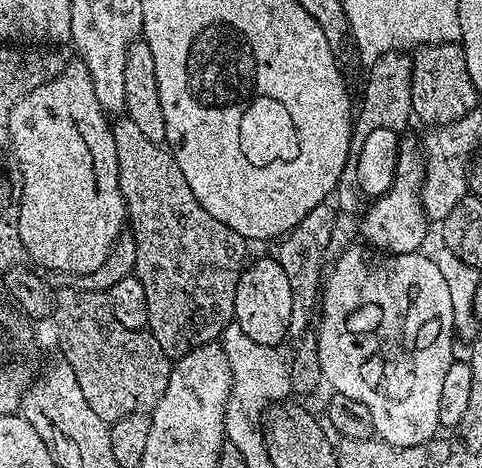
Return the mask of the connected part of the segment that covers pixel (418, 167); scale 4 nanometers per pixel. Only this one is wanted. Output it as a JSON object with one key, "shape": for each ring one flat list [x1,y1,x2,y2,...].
{"shape":[[400,151,392,188,374,202,368,203,359,218,359,232,362,239,367,239,364,241,370,247,393,256,418,252,424,247,423,239,426,238,427,227,429,227,427,215,423,213,421,199,424,179,425,161,422,151]]}

